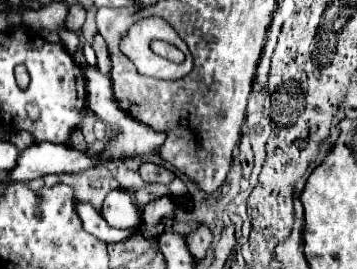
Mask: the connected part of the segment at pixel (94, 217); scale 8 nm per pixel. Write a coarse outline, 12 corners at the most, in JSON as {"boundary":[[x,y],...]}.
{"boundary":[[87,203],[75,211],[83,229],[105,243],[117,243],[137,233],[139,227],[115,229]]}

